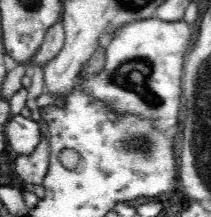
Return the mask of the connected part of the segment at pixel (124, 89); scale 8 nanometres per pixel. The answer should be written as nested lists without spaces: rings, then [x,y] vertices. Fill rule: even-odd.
[[[156,17],[141,19],[117,29],[107,44],[104,71],[84,80],[85,90],[109,103],[116,113],[154,117],[166,127],[178,123],[180,85],[185,57],[192,45],[192,25],[185,20],[164,21]]]

